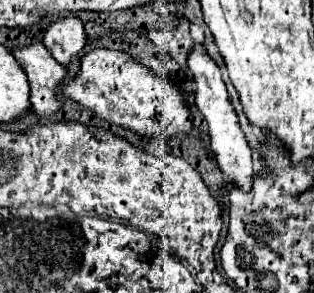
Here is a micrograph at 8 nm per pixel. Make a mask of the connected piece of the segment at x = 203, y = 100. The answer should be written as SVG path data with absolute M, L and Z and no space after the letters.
M194 44L188 54L188 70L192 72L194 84L196 84L196 106L204 114L208 126L210 126L210 140L212 150L216 154L218 166L226 180L230 180L230 186L238 186L240 190L250 190L254 182L254 168L252 168L252 150L240 130L238 116L230 104L226 84L222 80L218 64L208 56L202 44Z

